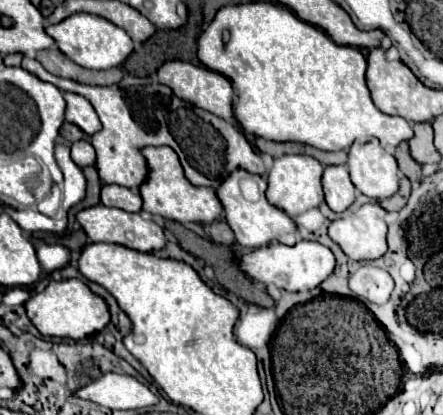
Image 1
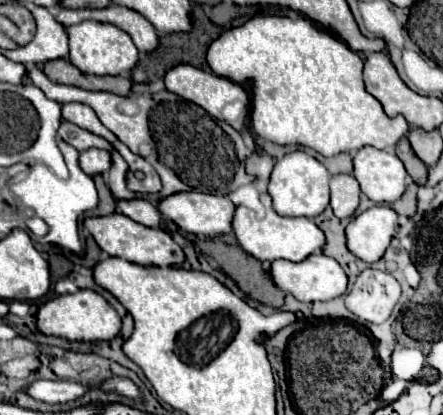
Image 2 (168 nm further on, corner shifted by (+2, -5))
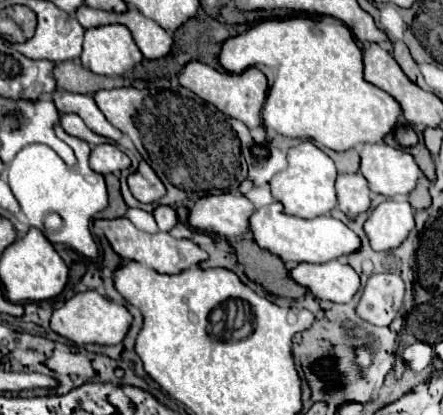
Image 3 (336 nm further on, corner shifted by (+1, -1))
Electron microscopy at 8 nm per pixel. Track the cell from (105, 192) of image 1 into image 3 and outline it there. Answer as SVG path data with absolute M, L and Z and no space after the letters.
M157 206L153 210L153 218L155 218L159 230L165 230L165 232L169 232L177 224L177 214L171 206Z

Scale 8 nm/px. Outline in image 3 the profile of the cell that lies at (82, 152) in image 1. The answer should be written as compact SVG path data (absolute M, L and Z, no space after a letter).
M101 144L101 146L95 146L91 150L91 156L89 156L89 164L95 172L99 174L109 174L109 172L121 172L125 168L131 166L131 160L113 144Z

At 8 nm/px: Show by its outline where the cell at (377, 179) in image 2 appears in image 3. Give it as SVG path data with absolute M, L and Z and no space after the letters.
M365 144L361 150L361 174L369 182L371 192L393 198L397 194L407 196L415 188L417 178L421 176L421 170L415 164L413 156L407 154L405 150L397 150L387 144Z

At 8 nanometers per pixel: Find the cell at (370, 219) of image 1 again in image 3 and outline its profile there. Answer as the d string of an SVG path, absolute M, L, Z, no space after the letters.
M385 200L371 210L363 230L375 252L387 252L397 248L413 226L413 208L407 200Z

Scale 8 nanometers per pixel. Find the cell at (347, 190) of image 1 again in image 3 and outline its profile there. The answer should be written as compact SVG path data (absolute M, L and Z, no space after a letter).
M339 174L335 186L339 210L343 210L349 218L369 210L371 192L367 188L367 180L361 174Z

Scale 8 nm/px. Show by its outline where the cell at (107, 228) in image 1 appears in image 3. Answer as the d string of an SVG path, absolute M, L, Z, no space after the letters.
M125 216L121 218L113 218L113 220L95 220L93 226L101 228L105 238L109 240L111 248L123 258L123 260L135 260L141 264L147 264L149 268L161 272L161 274L177 274L181 270L187 270L191 266L197 266L199 262L203 262L207 258L207 252L201 250L197 244L193 244L191 240L177 240L173 238L169 232L157 232L157 234L149 234L143 230L137 230L133 226L133 222Z

